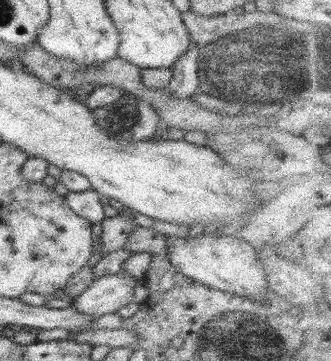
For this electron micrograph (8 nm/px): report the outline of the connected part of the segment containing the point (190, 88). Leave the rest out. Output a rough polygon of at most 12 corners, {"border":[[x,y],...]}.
{"border":[[198,45],[172,65],[164,87],[184,99],[200,91]]}

